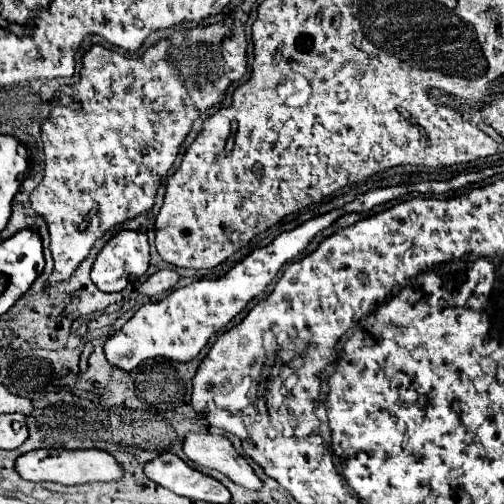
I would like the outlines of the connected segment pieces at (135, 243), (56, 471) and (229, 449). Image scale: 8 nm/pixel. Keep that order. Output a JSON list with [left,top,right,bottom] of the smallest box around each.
[[92,230,150,292],[18,450,124,484],[184,434,264,490]]

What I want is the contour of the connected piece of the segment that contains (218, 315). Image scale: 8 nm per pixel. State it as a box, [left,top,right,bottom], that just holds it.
[104,181,432,370]

